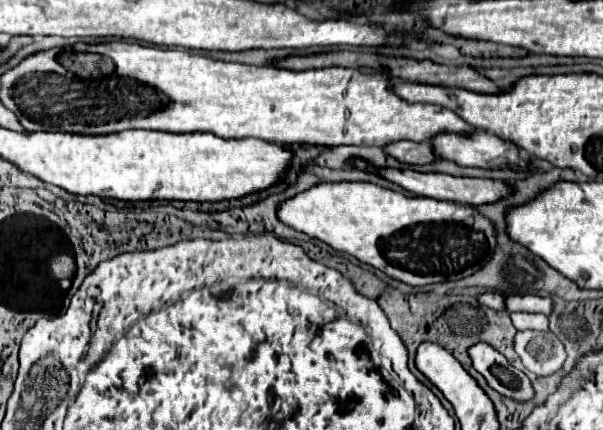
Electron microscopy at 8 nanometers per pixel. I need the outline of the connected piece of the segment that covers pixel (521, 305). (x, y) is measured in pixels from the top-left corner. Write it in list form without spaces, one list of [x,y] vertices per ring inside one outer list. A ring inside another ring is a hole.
[[[508,296],[506,298],[506,310],[508,312],[542,312],[550,314],[552,312],[552,300],[550,298],[540,298],[540,296]]]

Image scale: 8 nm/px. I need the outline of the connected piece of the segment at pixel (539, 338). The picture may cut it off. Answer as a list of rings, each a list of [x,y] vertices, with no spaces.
[[[522,330],[514,338],[514,350],[522,364],[536,376],[558,372],[566,360],[564,346],[552,332]]]

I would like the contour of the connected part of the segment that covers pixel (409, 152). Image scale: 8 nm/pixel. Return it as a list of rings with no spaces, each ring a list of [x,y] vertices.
[[[392,142],[392,146],[386,146],[384,152],[388,152],[390,156],[394,156],[396,160],[404,162],[404,164],[432,164],[434,160],[438,160],[434,148],[430,144],[416,144],[416,142]]]

